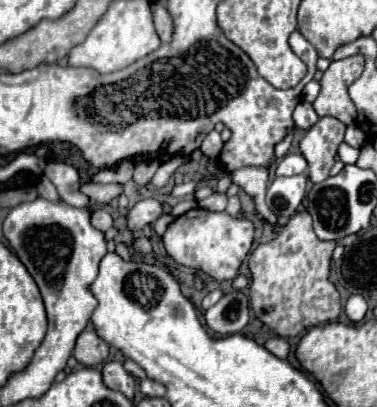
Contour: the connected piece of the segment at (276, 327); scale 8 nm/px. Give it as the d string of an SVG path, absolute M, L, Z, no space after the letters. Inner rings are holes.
M243 167L233 173L233 183L241 185L247 193L251 191L257 211L275 229L275 239L255 247L249 255L251 269L251 309L255 317L271 327L279 337L295 337L301 331L337 321L341 313L341 299L335 285L329 281L331 253L334 241L319 241L311 227L311 217L307 211L299 211L287 225L277 225L277 215L265 205L265 187L269 179L269 167ZM255 187L255 189L253 189ZM293 223L293 229L291 229Z

